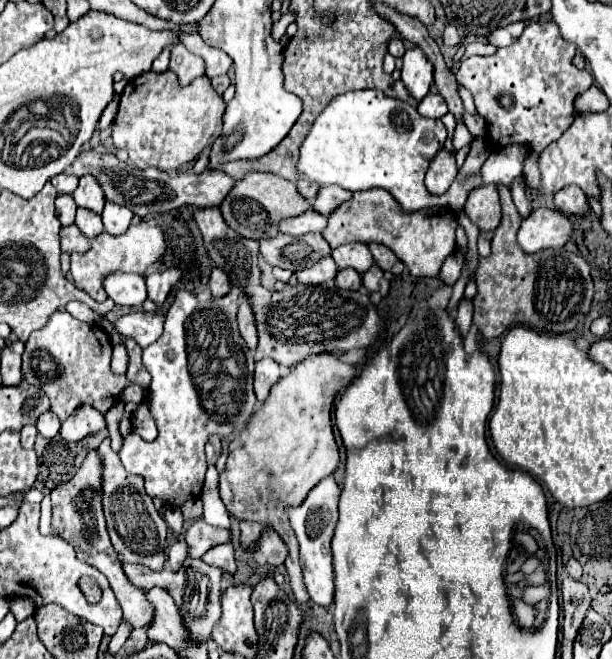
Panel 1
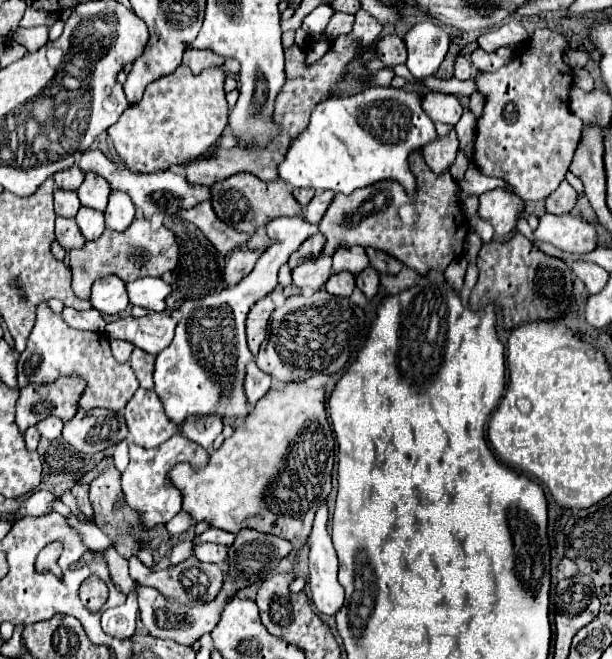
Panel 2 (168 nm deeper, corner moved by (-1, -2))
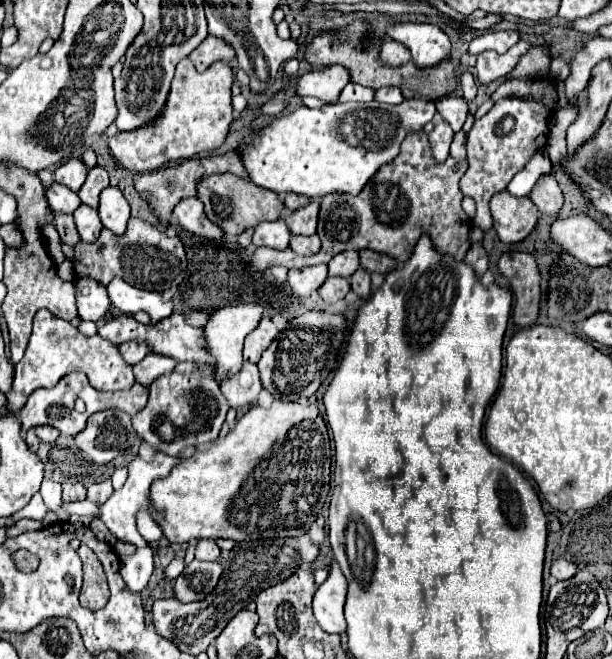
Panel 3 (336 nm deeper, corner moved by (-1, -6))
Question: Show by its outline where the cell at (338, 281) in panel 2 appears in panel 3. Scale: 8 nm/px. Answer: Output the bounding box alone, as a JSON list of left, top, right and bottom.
[318,277,350,303]

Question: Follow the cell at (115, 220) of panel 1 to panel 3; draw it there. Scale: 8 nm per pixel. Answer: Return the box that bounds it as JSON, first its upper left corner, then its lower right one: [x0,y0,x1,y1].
[98,187,130,235]

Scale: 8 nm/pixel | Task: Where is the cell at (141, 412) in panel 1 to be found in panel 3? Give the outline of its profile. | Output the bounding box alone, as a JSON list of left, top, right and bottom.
[132,371,228,455]

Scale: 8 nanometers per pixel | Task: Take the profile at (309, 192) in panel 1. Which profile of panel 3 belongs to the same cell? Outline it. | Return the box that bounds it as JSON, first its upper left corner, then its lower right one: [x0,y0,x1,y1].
[284,193,310,211]

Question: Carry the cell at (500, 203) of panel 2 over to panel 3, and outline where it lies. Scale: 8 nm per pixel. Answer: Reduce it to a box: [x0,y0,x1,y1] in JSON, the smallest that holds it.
[490,189,538,243]

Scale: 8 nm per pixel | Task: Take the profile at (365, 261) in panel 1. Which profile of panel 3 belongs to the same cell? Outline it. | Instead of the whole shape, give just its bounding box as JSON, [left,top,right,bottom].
[328,251,360,279]

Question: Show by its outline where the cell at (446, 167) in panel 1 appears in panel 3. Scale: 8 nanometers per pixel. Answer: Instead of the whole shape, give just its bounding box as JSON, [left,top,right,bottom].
[430,121,454,161]

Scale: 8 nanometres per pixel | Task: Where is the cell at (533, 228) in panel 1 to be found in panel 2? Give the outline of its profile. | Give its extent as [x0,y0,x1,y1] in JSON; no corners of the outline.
[534,215,596,253]

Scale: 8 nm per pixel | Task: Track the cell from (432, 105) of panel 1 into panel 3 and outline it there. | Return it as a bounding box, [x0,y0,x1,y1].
[436,97,468,131]

